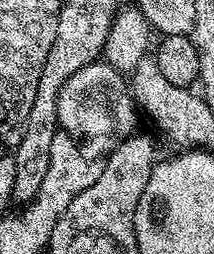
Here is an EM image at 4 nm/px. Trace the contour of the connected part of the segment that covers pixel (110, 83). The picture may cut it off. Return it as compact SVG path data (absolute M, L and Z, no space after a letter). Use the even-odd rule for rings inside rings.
M108 62L88 63L59 89L57 122L64 134L76 139L81 150L90 157L105 157L123 140L138 130L138 104L132 90Z

